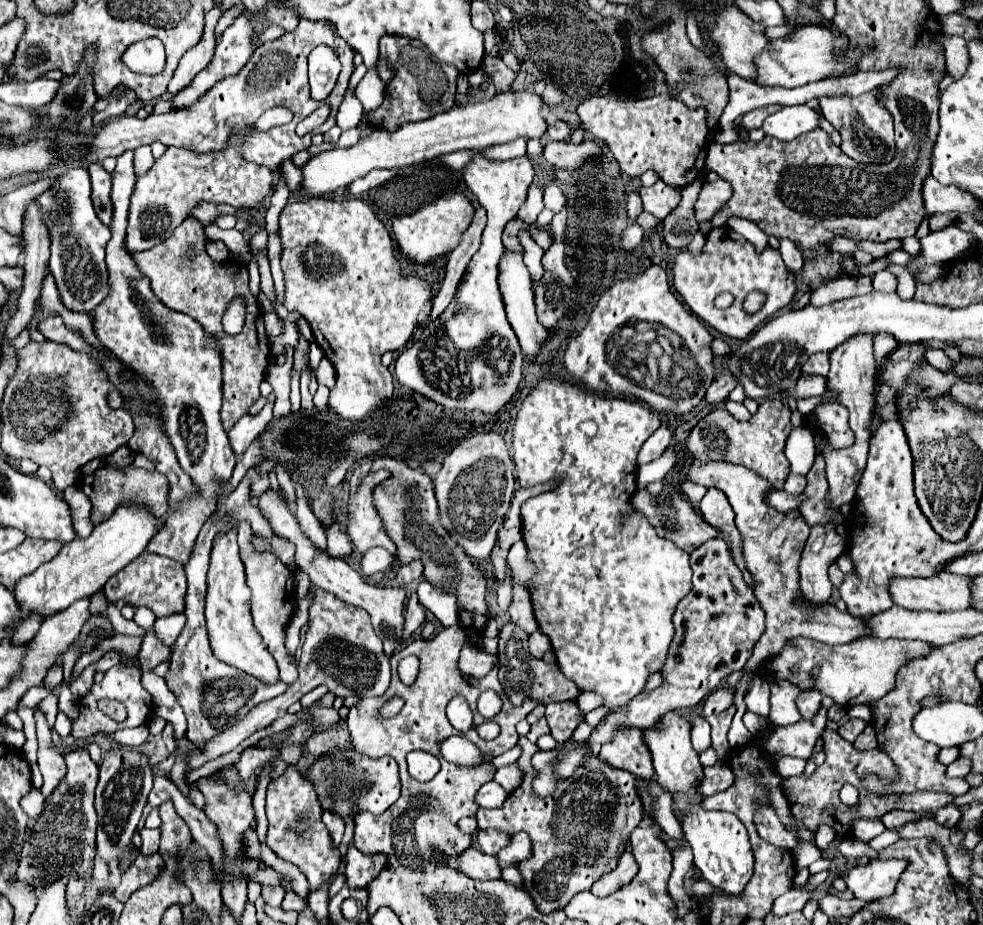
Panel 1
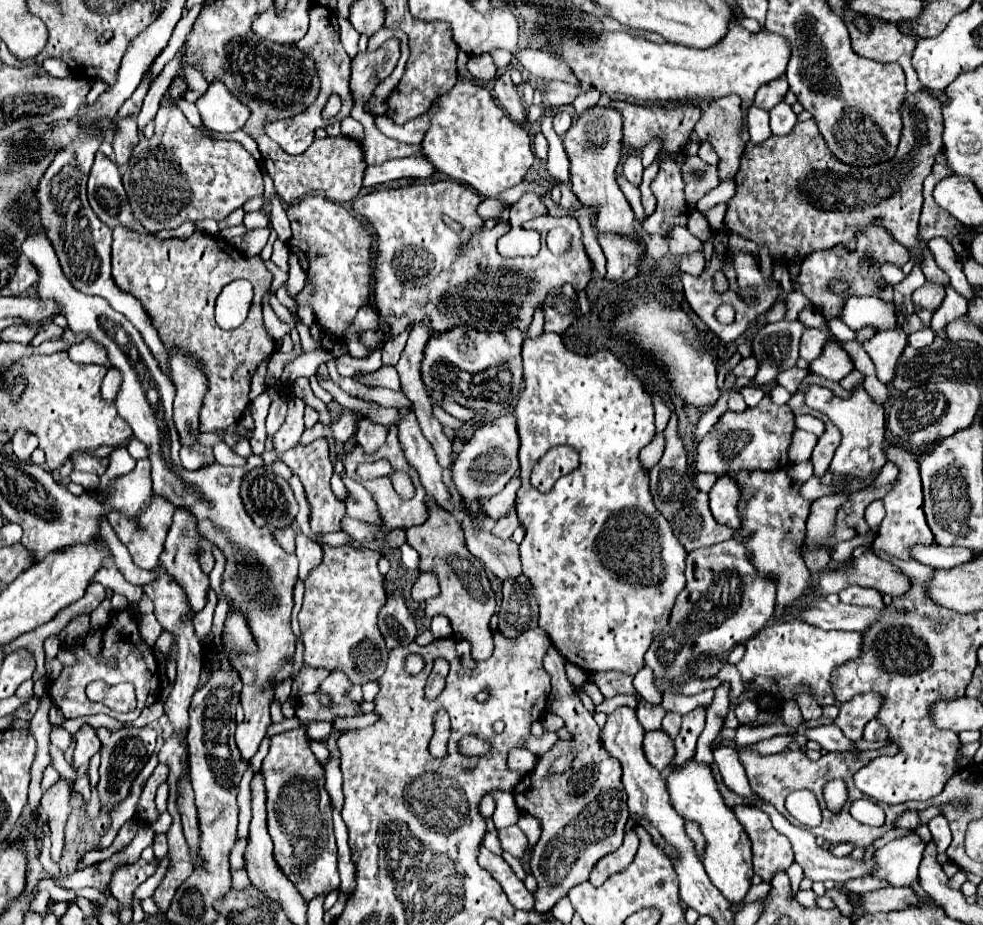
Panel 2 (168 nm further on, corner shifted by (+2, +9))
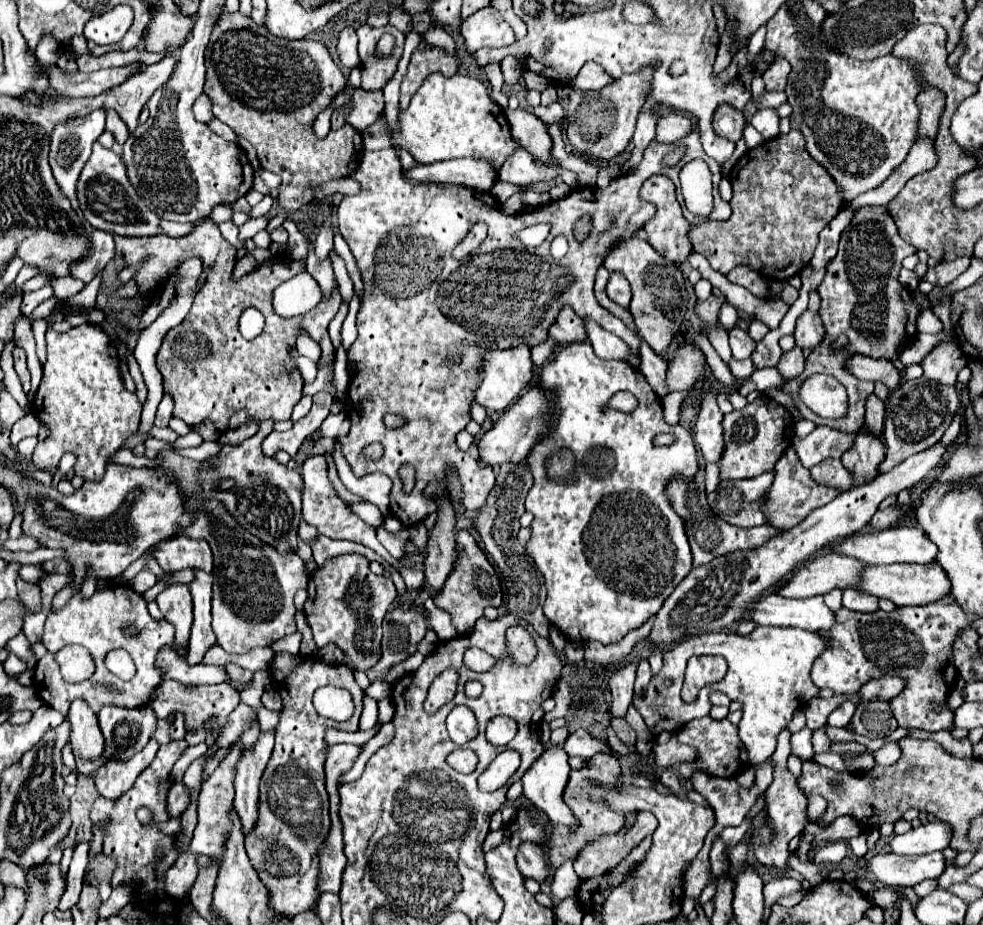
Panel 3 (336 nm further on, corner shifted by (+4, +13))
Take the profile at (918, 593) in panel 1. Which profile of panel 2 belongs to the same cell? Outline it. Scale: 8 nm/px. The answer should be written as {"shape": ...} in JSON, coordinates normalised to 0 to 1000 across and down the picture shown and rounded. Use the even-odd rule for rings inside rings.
{"shape":[[[881,596],[879,600],[869,604],[867,615],[857,615],[850,619],[842,619],[842,617],[836,619],[832,641],[840,645],[844,641],[852,641],[855,637],[867,630],[877,632],[877,635],[887,635],[895,639],[897,643],[905,643],[907,648],[924,641],[928,635],[926,624],[920,622],[911,611],[893,604],[887,596]]]}

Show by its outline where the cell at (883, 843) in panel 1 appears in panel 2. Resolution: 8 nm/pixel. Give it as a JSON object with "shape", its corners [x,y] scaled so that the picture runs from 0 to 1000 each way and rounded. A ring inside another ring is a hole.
{"shape":[[[959,881],[950,883],[945,890],[944,894],[948,903],[948,908],[954,916],[954,922],[961,921],[968,910],[968,903],[965,895],[964,888]]]}

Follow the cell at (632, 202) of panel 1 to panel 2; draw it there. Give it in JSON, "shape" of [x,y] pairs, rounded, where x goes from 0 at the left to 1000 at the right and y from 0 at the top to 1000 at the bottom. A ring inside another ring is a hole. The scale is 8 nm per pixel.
{"shape":[[[651,165],[641,168],[641,170],[637,172],[637,176],[635,176],[635,191],[637,191],[645,202],[649,202],[649,200],[651,200],[651,194],[653,194],[653,185],[655,185],[655,181],[653,181],[653,170],[651,170]]]}

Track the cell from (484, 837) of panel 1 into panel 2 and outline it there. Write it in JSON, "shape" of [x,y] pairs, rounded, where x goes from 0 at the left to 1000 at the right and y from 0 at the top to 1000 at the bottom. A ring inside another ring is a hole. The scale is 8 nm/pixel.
{"shape":[[[527,892],[515,894],[515,896],[505,896],[507,898],[507,907],[513,920],[517,920],[523,926],[531,926],[535,920],[535,911],[533,911],[533,901],[529,898]]]}

